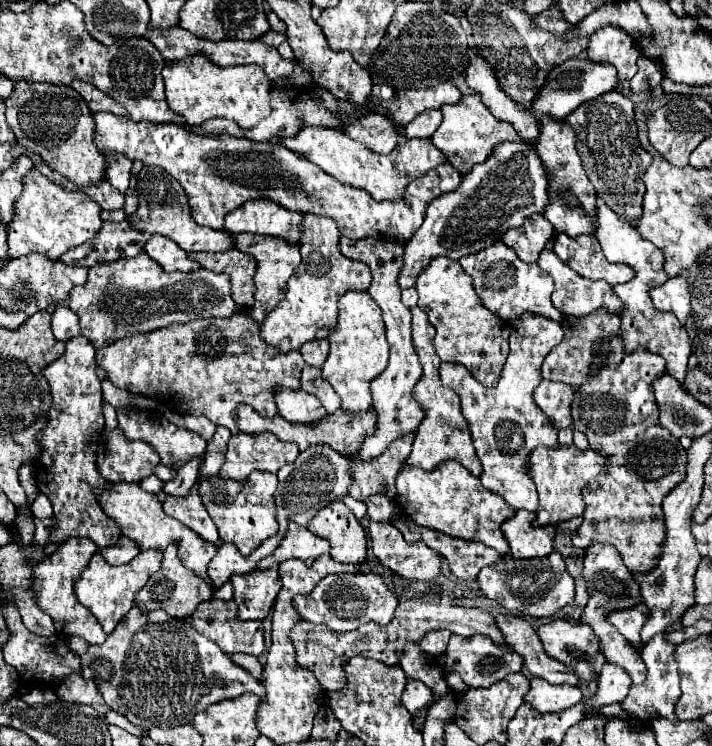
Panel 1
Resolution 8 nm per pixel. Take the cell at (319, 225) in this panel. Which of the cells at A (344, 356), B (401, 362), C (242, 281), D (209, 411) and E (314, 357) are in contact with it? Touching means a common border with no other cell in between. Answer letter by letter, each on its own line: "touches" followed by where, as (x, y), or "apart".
A: touches (337, 307)
B: touches (357, 260)
C: apart
D: touches (274, 345)
E: touches (311, 341)

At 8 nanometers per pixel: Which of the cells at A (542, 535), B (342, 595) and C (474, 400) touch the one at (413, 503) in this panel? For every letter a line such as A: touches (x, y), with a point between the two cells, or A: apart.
A: touches (504, 534)
B: apart
C: touches (495, 492)

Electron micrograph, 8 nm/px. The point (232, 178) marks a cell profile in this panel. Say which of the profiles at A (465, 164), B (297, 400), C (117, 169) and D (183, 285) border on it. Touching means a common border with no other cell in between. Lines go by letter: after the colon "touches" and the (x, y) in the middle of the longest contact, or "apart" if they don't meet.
A: touches (455, 169)
B: apart
C: touches (120, 153)
D: apart

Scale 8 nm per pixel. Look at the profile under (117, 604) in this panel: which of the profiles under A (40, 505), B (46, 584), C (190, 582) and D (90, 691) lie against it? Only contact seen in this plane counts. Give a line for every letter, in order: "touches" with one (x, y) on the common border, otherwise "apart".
A: apart
B: touches (82, 603)
C: touches (148, 578)
D: apart

